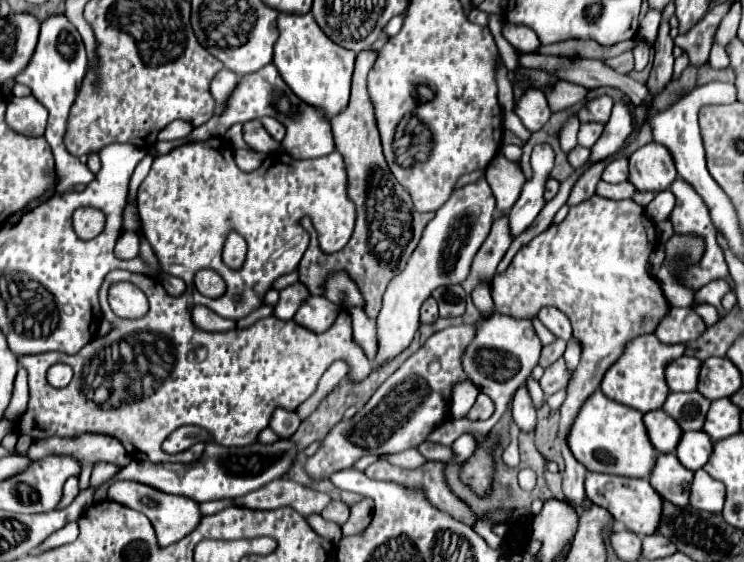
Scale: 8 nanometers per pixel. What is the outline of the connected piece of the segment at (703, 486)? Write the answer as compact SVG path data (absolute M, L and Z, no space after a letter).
M698 469L694 473L694 481L690 485L690 505L694 509L710 511L710 513L722 511L724 493L726 493L726 489L722 487L722 483L712 479L710 475L706 475L706 471Z

